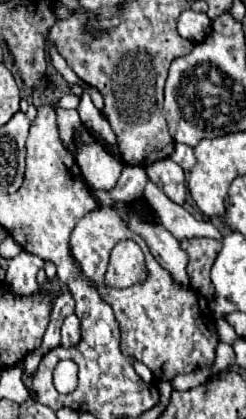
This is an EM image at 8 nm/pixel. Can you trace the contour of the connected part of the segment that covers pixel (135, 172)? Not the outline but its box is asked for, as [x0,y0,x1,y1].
[93,166,147,206]

